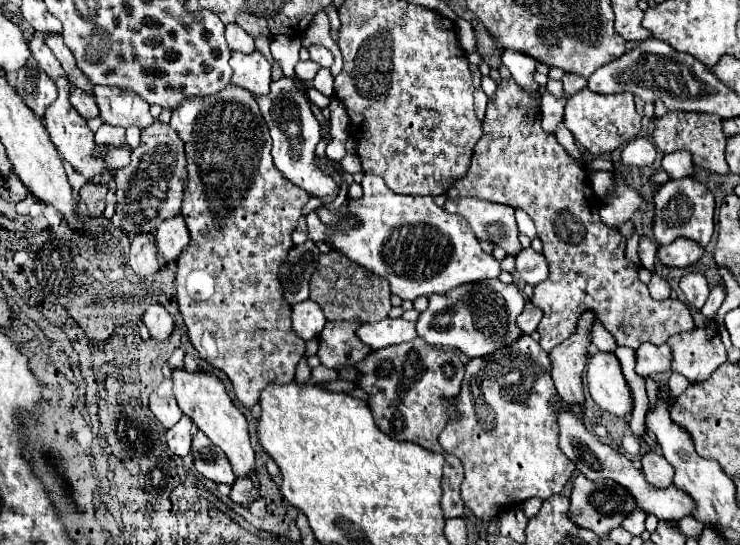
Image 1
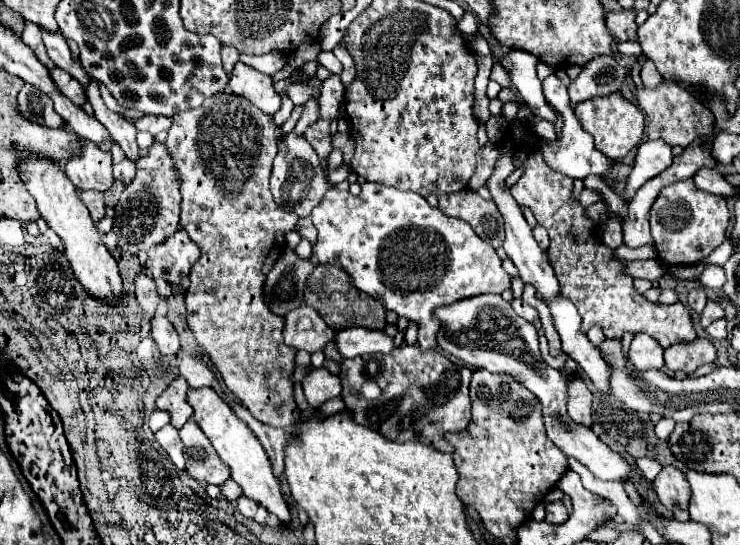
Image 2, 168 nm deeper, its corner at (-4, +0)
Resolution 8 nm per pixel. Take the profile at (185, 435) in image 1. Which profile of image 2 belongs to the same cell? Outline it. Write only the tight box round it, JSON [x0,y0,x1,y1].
[156,425,184,469]

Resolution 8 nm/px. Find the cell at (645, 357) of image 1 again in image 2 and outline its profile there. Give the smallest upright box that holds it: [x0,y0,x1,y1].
[630,333,664,371]

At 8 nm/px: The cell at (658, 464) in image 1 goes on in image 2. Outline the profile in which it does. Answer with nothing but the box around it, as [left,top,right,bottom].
[654,465,690,509]

